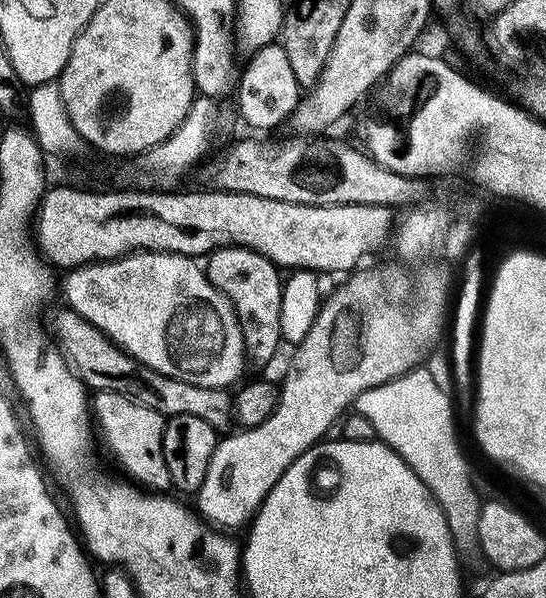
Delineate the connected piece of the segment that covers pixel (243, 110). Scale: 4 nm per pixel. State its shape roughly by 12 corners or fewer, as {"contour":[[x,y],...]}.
{"contour":[[281,44],[254,49],[235,109],[253,130],[285,124],[303,95]]}

